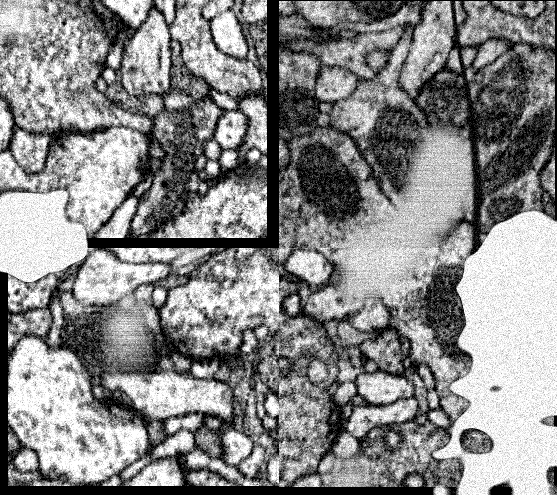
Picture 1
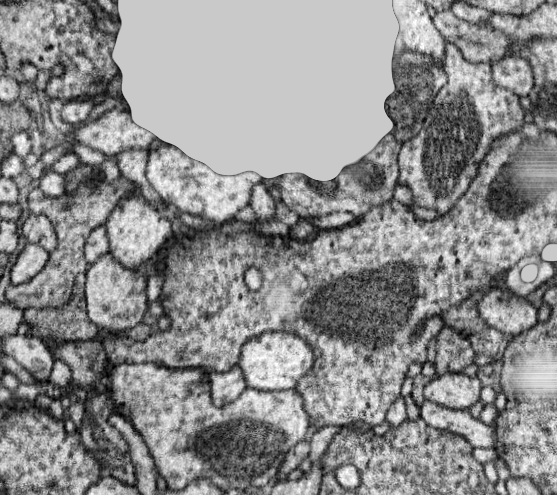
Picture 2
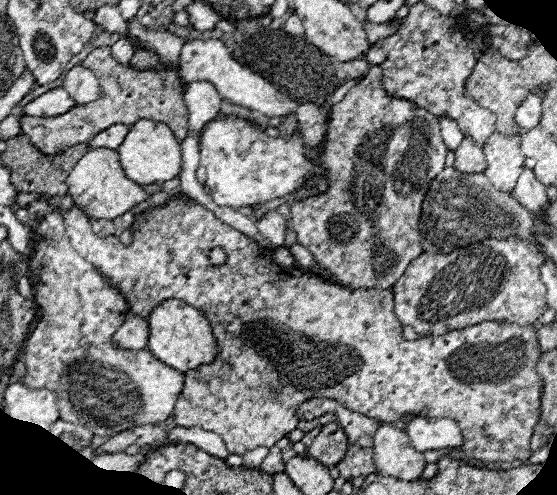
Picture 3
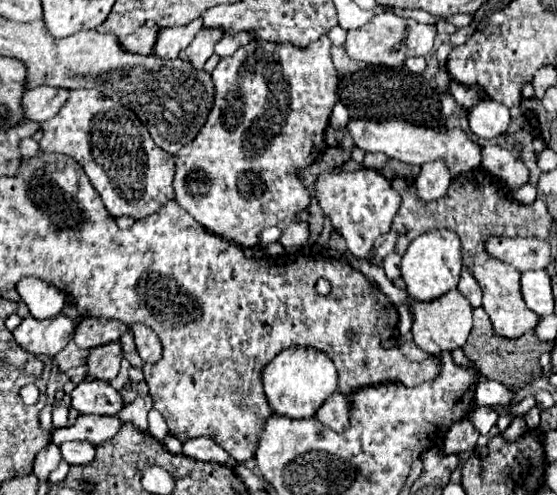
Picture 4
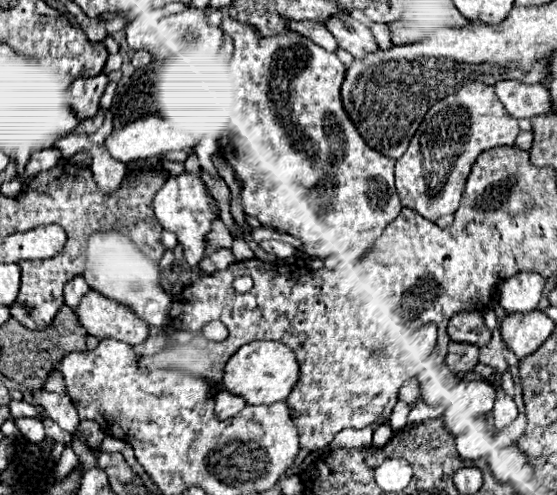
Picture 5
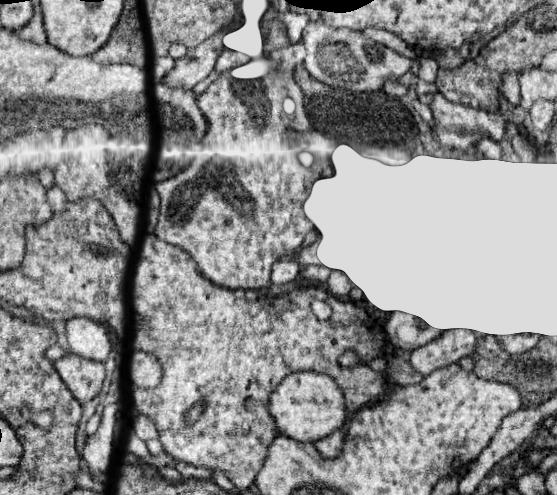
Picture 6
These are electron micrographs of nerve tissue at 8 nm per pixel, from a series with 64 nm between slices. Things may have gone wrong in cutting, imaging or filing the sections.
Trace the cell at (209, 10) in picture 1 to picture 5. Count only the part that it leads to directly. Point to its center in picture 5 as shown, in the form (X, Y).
(44, 242)

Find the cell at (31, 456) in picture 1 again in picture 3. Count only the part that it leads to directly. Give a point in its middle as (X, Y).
(270, 225)

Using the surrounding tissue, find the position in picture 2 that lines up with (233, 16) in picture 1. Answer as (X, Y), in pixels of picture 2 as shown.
(27, 248)

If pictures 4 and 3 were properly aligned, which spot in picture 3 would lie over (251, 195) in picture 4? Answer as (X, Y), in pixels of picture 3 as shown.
(338, 231)

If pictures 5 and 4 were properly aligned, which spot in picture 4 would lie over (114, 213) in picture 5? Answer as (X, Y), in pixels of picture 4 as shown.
(430, 213)

